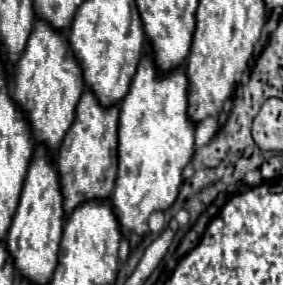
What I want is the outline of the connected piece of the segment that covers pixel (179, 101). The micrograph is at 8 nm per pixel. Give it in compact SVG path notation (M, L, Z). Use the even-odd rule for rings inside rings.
M145 54L139 62L137 74L131 82L129 94L119 104L119 172L115 190L111 196L111 206L119 222L119 230L125 240L129 240L133 234L145 238L151 234L147 220L157 210L167 210L177 200L179 188L183 184L183 168L191 162L193 156L193 142L195 142L195 124L187 116L187 74L185 68L177 68L163 78L157 76L153 60L149 54Z

